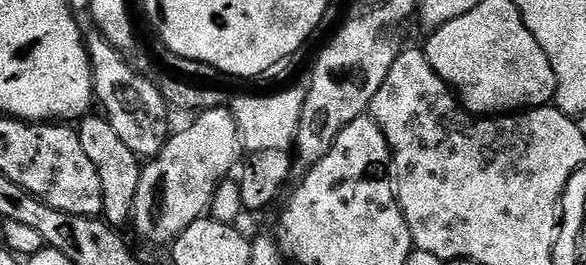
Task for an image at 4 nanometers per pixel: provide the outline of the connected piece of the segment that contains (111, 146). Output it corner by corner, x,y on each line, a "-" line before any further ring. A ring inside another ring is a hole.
90,113
84,116
76,132
83,150
91,160
91,165
95,165
95,173
99,173
99,185
103,185
104,222
121,229
124,228
124,223
126,226
130,222
135,205
135,193
139,193
143,163
135,153
131,153
131,149
127,149
127,145
123,145
119,133
111,129
108,119
96,114

